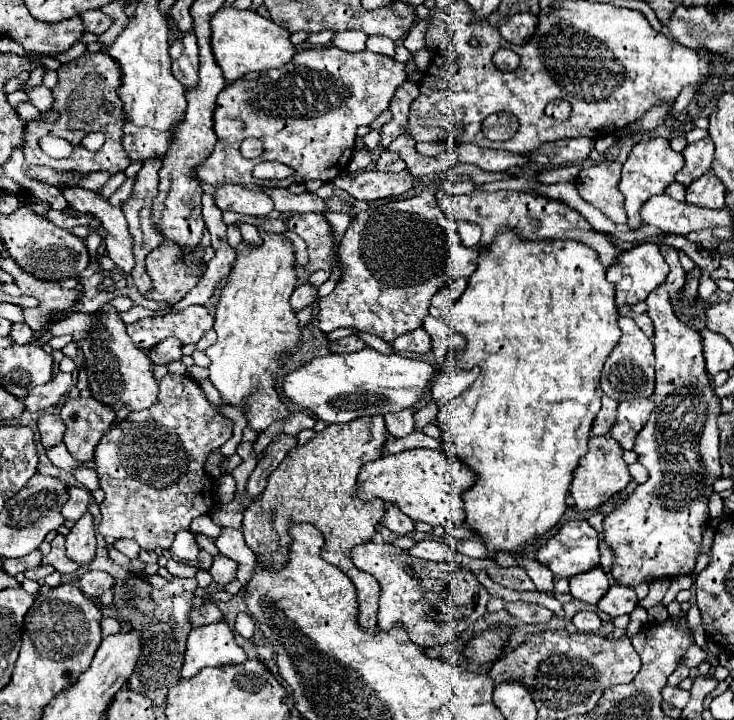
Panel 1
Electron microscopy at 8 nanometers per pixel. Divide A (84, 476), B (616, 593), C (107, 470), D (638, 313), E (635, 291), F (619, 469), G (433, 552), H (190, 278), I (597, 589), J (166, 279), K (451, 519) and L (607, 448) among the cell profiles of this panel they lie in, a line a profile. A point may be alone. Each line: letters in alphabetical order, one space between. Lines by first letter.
A
B
C
D
E
F L
G
H J
I
K

